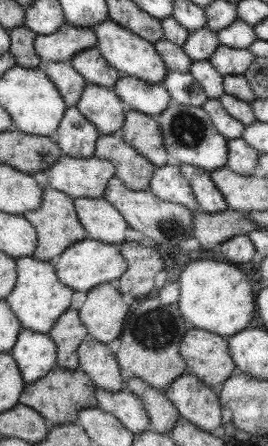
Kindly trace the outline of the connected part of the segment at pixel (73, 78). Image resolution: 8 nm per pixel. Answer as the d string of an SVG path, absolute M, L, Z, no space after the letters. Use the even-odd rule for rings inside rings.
M49 61L44 74L59 92L65 106L73 106L79 101L86 83L71 67L70 61Z

